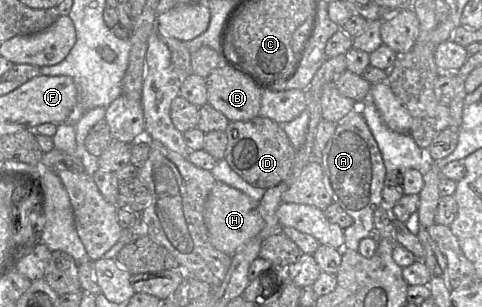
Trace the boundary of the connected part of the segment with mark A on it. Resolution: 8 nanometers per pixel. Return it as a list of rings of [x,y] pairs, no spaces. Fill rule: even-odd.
[[[358,109],[336,124],[334,135],[323,151],[321,166],[324,184],[333,204],[338,205],[353,219],[352,225],[344,230],[345,248],[357,251],[362,239],[375,236],[374,213],[384,203],[382,191],[388,172],[378,144]]]

